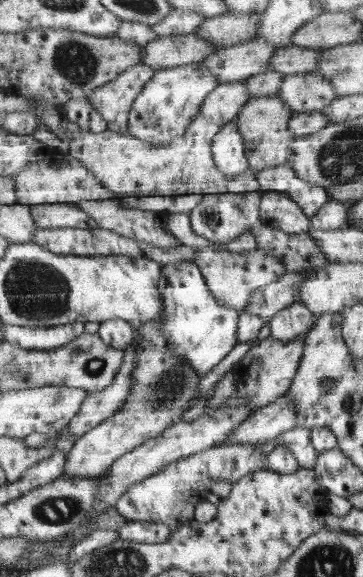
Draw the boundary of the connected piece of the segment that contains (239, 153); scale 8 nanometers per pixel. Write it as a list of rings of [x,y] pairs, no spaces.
[[[237,121],[229,123],[214,138],[212,149],[215,165],[228,178],[249,169],[243,141]]]

